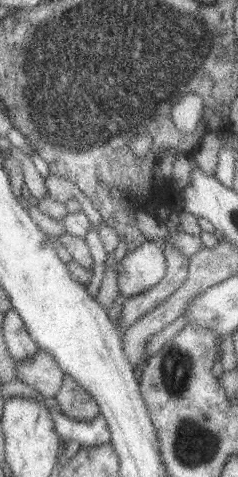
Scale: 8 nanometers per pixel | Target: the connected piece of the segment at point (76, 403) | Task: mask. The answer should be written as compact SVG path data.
M64 374L62 385L55 395L60 412L75 421L91 421L97 417L98 407L92 397L74 379Z

